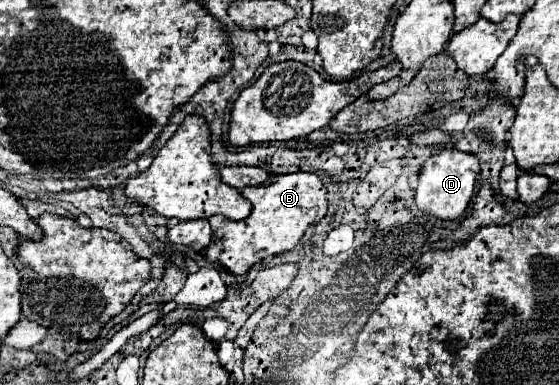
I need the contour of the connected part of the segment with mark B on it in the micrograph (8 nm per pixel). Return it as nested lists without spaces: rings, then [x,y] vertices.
[[[282,174],[274,176],[270,182],[258,186],[246,186],[242,196],[252,202],[252,214],[240,222],[226,220],[224,216],[212,216],[212,242],[206,248],[206,260],[218,262],[236,276],[246,274],[256,262],[270,254],[280,254],[292,250],[306,228],[316,224],[326,214],[326,186],[318,174]]]

